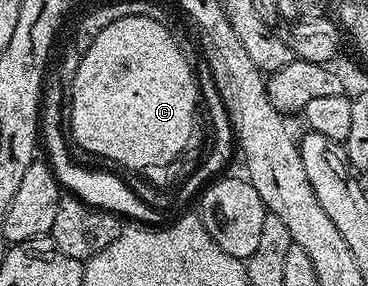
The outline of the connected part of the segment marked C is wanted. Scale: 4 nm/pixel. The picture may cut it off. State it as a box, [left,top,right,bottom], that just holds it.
[69,17,197,167]

